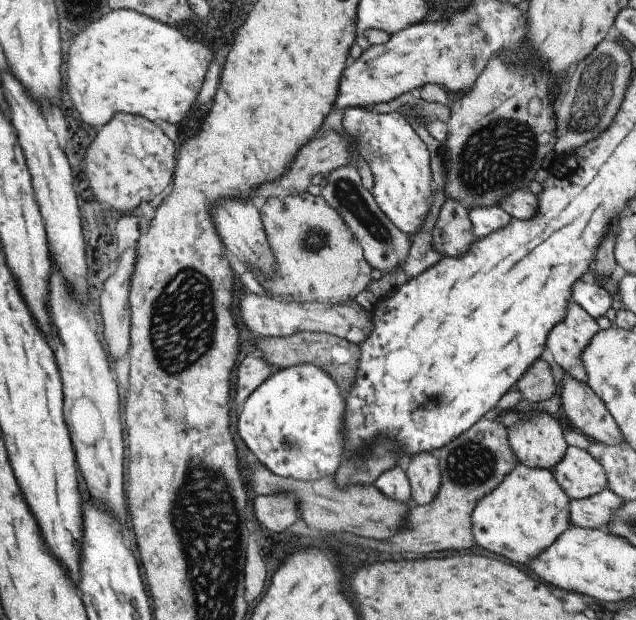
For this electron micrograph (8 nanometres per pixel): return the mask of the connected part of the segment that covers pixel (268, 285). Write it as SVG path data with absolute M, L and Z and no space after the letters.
M306 191L283 198L270 197L260 210L260 220L275 262L271 276L259 273L256 280L271 297L293 298L299 303L321 301L340 304L341 301L354 300L358 294L369 288L372 267L363 258L361 246L341 216L320 195L313 196Z

